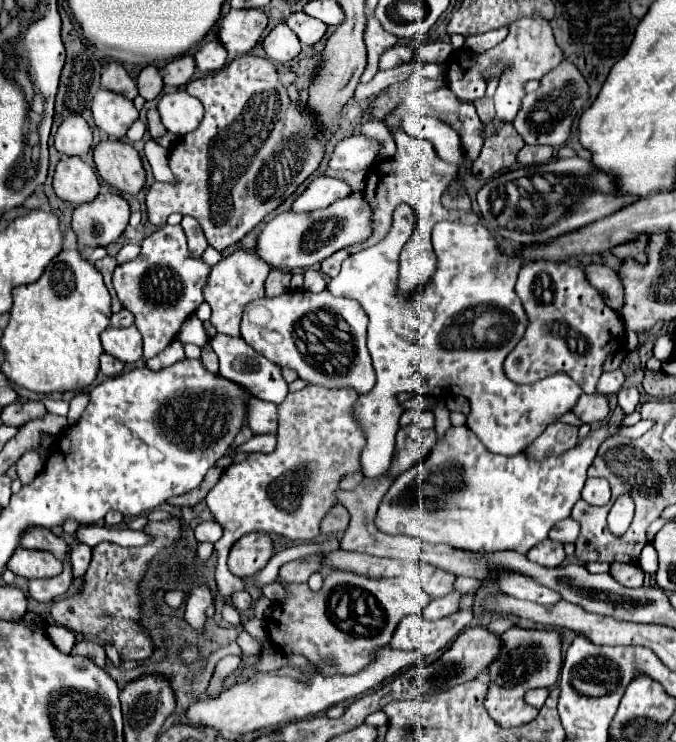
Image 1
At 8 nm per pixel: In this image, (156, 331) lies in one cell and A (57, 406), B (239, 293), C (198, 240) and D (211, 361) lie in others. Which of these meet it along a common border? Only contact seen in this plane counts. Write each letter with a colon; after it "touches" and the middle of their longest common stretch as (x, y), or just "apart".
A: apart
B: touches (204, 283)
C: touches (186, 243)
D: apart

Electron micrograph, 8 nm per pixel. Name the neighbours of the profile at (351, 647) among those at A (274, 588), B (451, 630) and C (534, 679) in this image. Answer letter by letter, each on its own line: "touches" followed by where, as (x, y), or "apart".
A: touches (285, 596)
B: touches (396, 627)
C: apart

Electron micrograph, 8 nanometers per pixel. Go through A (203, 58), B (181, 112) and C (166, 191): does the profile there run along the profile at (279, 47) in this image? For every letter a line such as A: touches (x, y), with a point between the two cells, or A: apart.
A: apart
B: apart
C: touches (271, 60)

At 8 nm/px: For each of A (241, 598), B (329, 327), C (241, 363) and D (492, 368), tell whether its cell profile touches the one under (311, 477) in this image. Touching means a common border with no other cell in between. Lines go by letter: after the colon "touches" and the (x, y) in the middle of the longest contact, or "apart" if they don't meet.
A: touches (232, 603)
B: touches (334, 388)
C: touches (284, 399)
D: touches (363, 431)

